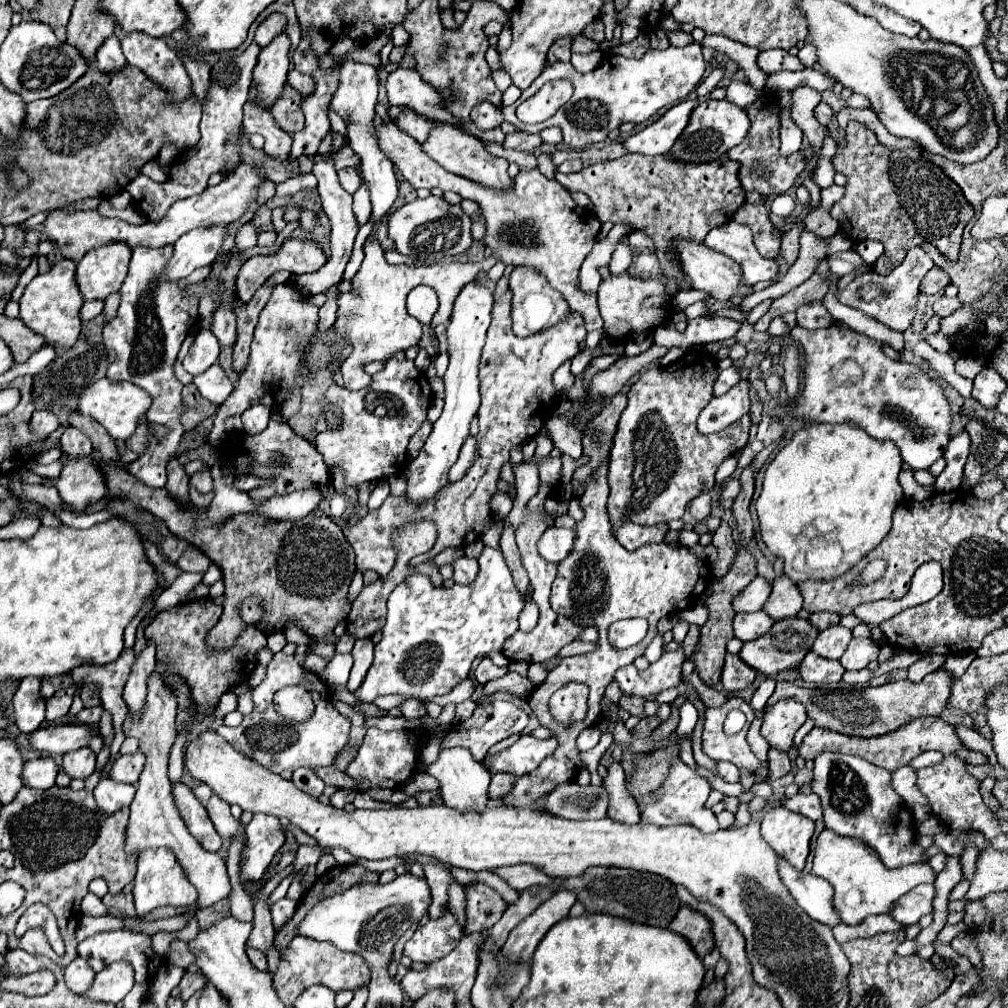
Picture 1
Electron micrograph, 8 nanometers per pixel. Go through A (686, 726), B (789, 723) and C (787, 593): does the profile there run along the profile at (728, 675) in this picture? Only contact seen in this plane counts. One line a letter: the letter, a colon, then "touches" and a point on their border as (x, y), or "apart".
A: apart
B: apart
C: apart

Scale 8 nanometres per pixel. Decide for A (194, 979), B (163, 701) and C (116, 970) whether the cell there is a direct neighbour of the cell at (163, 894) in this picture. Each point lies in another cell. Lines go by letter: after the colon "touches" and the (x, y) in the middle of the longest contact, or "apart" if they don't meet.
A: apart
B: touches (178, 863)
C: apart

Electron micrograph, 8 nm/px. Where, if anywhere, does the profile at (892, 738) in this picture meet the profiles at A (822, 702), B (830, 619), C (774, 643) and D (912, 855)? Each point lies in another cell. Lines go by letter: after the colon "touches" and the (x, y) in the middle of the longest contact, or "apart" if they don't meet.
A: touches (878, 734)
B: apart
C: apart
D: touches (857, 756)

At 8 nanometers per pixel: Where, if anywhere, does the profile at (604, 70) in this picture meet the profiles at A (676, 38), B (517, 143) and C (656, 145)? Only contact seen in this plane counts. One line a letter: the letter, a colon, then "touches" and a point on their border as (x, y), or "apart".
A: touches (681, 46)
B: touches (527, 132)
C: touches (677, 103)

